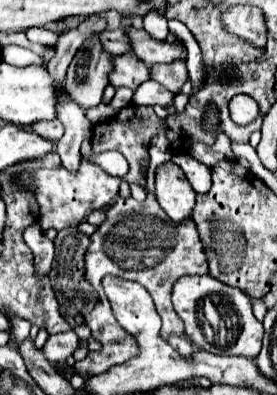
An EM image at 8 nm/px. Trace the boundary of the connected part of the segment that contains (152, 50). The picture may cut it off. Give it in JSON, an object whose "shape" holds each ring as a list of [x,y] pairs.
{"shape":[[[129,28],[127,36],[131,40],[133,46],[133,54],[143,60],[149,68],[153,64],[171,64],[175,60],[185,60],[187,58],[187,50],[179,44],[169,44],[165,40],[155,40],[151,38],[145,30],[135,30]]]}

